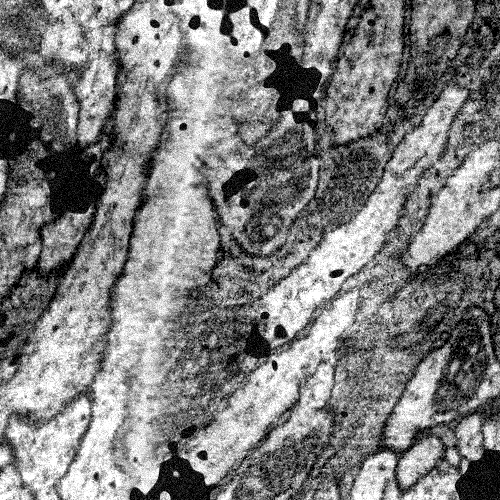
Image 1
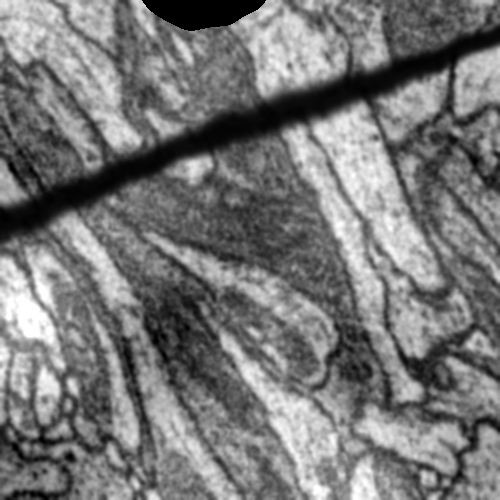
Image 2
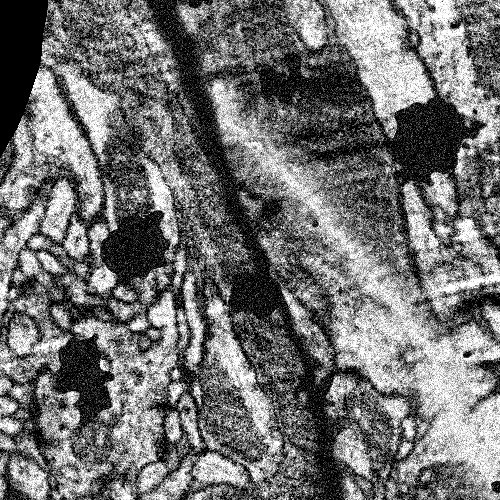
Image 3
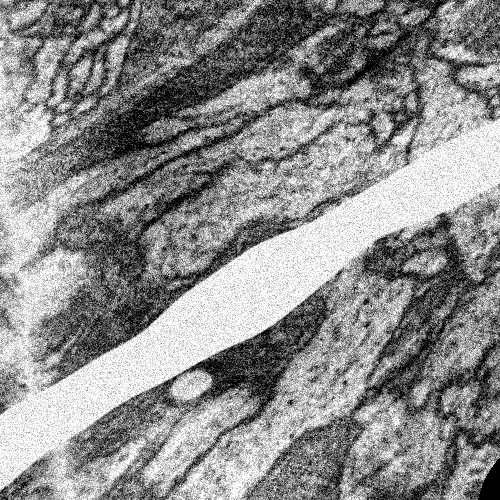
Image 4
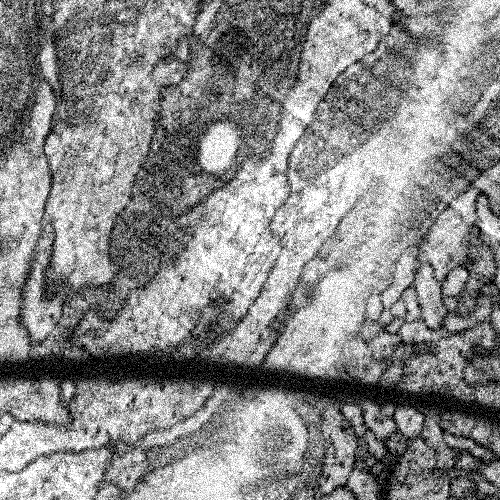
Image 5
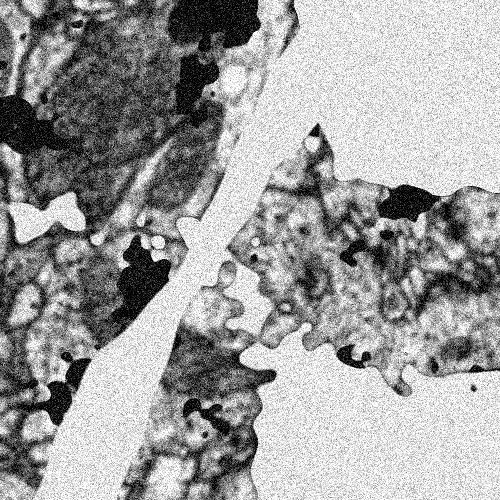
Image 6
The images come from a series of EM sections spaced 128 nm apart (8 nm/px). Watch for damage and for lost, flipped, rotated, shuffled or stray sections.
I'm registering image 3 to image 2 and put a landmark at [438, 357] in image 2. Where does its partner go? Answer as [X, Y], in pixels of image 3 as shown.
[465, 341]

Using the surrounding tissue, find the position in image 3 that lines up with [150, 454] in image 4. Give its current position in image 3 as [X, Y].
[331, 1]

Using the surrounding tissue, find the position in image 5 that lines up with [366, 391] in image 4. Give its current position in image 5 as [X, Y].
[52, 192]

